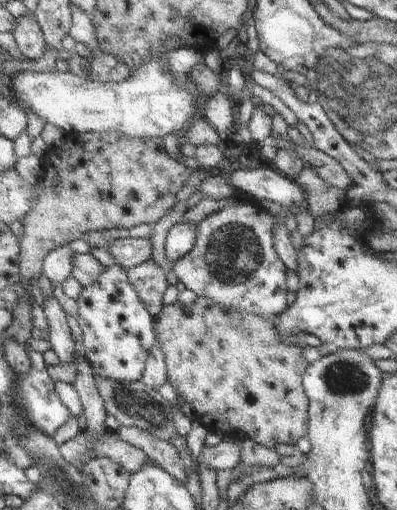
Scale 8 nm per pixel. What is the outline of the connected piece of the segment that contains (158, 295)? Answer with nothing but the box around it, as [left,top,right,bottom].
[125,259,170,317]

